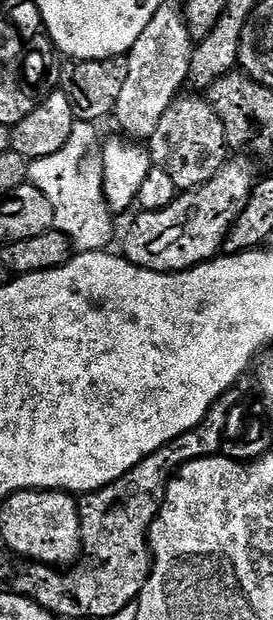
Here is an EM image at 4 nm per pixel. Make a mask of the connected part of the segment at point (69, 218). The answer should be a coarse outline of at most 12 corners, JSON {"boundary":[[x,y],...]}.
{"boundary":[[77,120],[62,149],[31,160],[28,183],[79,252],[105,250],[114,215],[103,174],[84,171],[98,137]]}

